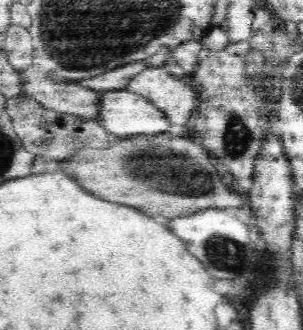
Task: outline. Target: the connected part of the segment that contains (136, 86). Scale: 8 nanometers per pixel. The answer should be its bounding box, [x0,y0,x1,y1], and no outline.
[126,66,199,128]

